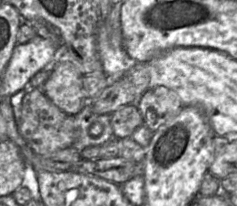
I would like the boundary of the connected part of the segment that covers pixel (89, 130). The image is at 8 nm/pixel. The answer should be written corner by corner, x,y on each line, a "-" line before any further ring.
87,104
75,116
78,137
72,147
80,153
90,146
98,146
114,137
111,116
96,114
91,105

